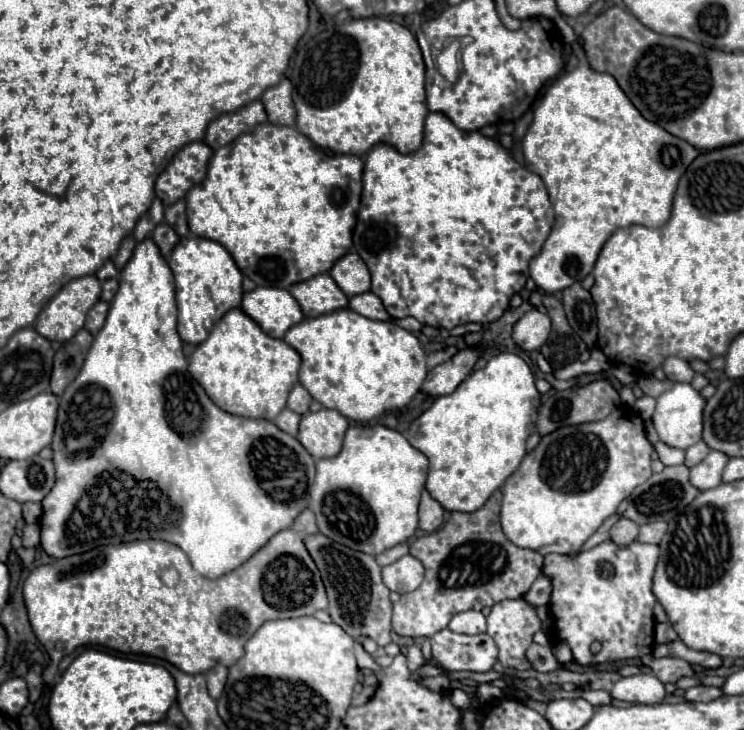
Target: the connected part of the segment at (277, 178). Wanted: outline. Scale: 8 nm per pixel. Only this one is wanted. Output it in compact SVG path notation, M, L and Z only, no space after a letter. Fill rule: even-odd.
M270 122L258 124L256 132L246 132L242 136L238 136L232 144L226 144L222 148L218 148L210 162L208 162L208 174L204 178L202 184L194 186L188 194L186 194L186 214L188 214L188 226L192 230L192 234L202 236L202 238L210 238L220 242L234 258L236 266L240 268L242 274L246 274L252 282L256 282L258 286L276 286L276 288L290 288L296 282L308 280L316 274L324 274L328 272L334 262L338 258L342 258L342 254L346 254L352 246L352 228L356 224L356 208L358 208L358 196L362 190L362 160L358 156L328 156L320 146L316 146L314 142L310 142L304 134L300 134L294 126L276 126Z

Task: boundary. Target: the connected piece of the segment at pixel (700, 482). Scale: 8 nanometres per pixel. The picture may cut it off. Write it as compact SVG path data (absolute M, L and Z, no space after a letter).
M712 450L698 466L690 468L690 484L696 490L710 490L716 488L722 480L722 470L728 462L728 456L722 452Z

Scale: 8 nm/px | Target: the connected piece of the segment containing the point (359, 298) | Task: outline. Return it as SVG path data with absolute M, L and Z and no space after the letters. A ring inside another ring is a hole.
M364 292L364 294L356 294L350 298L348 308L352 308L354 312L366 316L366 318L374 318L374 320L388 320L388 312L384 310L380 298L372 292Z

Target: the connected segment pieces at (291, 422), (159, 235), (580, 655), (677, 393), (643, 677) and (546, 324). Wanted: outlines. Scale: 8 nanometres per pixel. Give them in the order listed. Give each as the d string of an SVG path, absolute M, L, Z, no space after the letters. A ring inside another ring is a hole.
M284 408L284 410L278 414L278 418L274 420L274 424L276 424L280 430L284 430L286 434L292 434L292 436L296 436L296 434L298 434L300 416L298 416L298 414L294 414L292 410Z
M162 222L162 224L158 224L156 230L152 232L152 240L154 240L154 244L160 248L160 254L162 254L164 258L168 258L170 252L172 252L172 248L174 248L174 244L178 242L178 236L176 236L176 232L174 232L166 222Z
M606 540L590 550L578 554L546 554L542 576L552 582L550 594L550 616L554 620L554 634L566 642L572 650L572 658L580 666L594 666L614 660L628 660L628 658L642 658L652 654L654 648L654 604L656 598L652 594L652 576L658 562L658 546L632 542L628 546L616 546L612 540ZM598 640L602 642L602 650L598 654L590 652L590 644Z
M674 384L670 390L658 396L656 400L656 410L652 416L654 428L660 436L660 440L672 448L686 450L692 444L702 440L702 410L704 410L706 400L696 392L690 384Z
M636 674L628 678L620 678L612 688L612 698L636 704L660 704L666 698L664 684L652 674Z
M532 308L516 322L512 338L522 350L538 350L546 342L548 334L550 334L550 318L544 312Z

